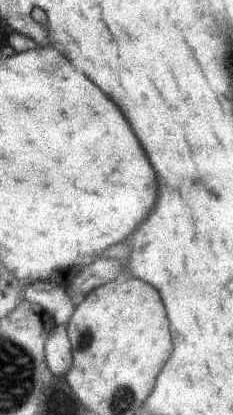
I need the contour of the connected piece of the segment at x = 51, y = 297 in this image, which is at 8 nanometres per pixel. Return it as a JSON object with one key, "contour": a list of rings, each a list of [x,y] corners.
{"contour":[[[37,282],[24,287],[24,297],[25,301],[39,304],[52,315],[57,326],[67,326],[76,308],[69,299],[68,291],[55,282]]]}

